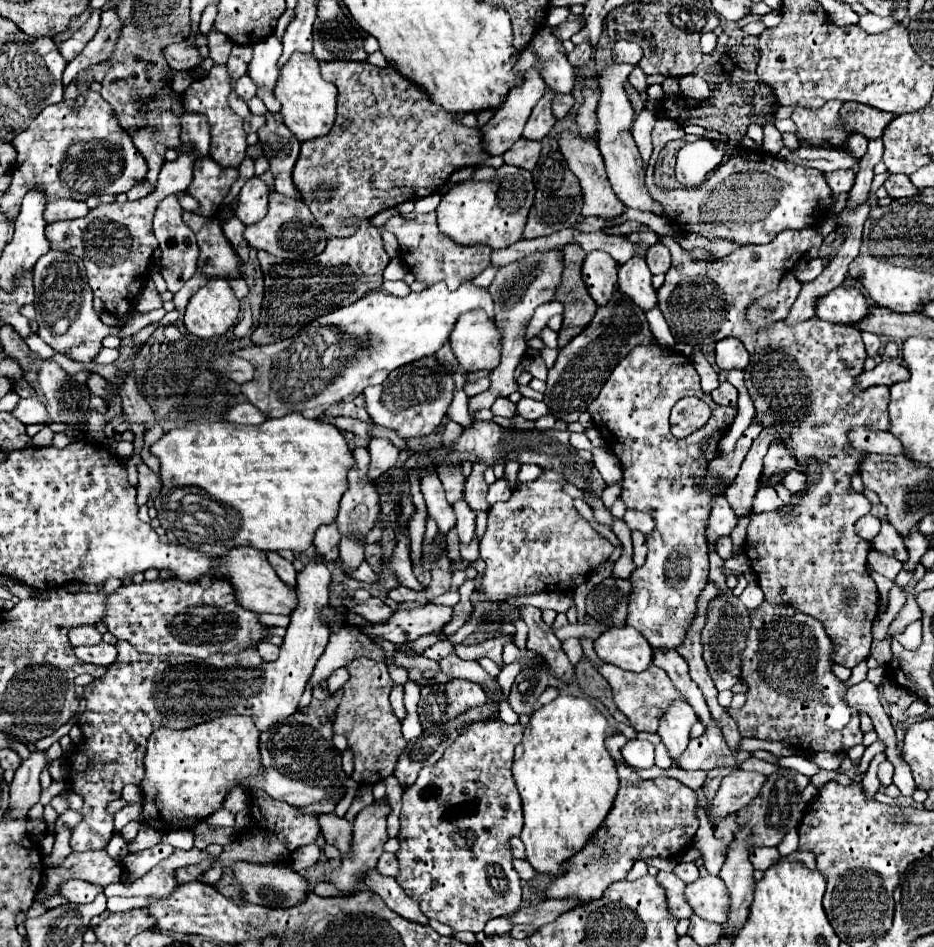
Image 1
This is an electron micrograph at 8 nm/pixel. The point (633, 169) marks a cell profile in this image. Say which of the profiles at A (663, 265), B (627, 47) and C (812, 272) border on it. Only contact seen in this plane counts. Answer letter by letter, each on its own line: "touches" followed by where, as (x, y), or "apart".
A: apart
B: touches (625, 63)
C: apart

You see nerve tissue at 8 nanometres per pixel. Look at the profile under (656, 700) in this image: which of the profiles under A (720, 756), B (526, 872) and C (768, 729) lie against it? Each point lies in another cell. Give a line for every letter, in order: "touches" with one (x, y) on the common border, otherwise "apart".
A: apart
B: apart
C: apart

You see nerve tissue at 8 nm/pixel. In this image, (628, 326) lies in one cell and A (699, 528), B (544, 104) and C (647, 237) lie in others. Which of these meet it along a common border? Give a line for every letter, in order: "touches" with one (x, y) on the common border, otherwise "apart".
A: touches (615, 367)
B: apart
C: apart

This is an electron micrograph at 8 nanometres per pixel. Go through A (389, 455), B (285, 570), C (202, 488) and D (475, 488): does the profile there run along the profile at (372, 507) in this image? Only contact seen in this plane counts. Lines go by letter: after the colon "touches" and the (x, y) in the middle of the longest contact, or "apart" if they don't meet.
A: touches (369, 465)
B: apart
C: touches (348, 485)
D: apart

